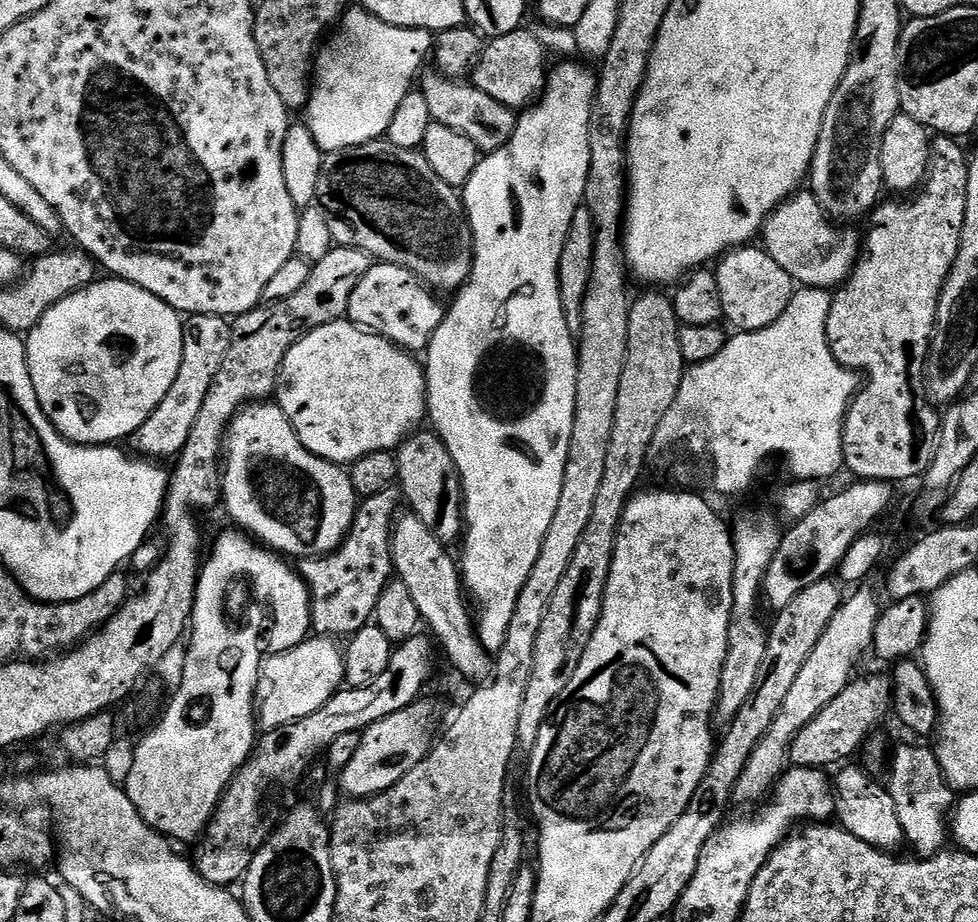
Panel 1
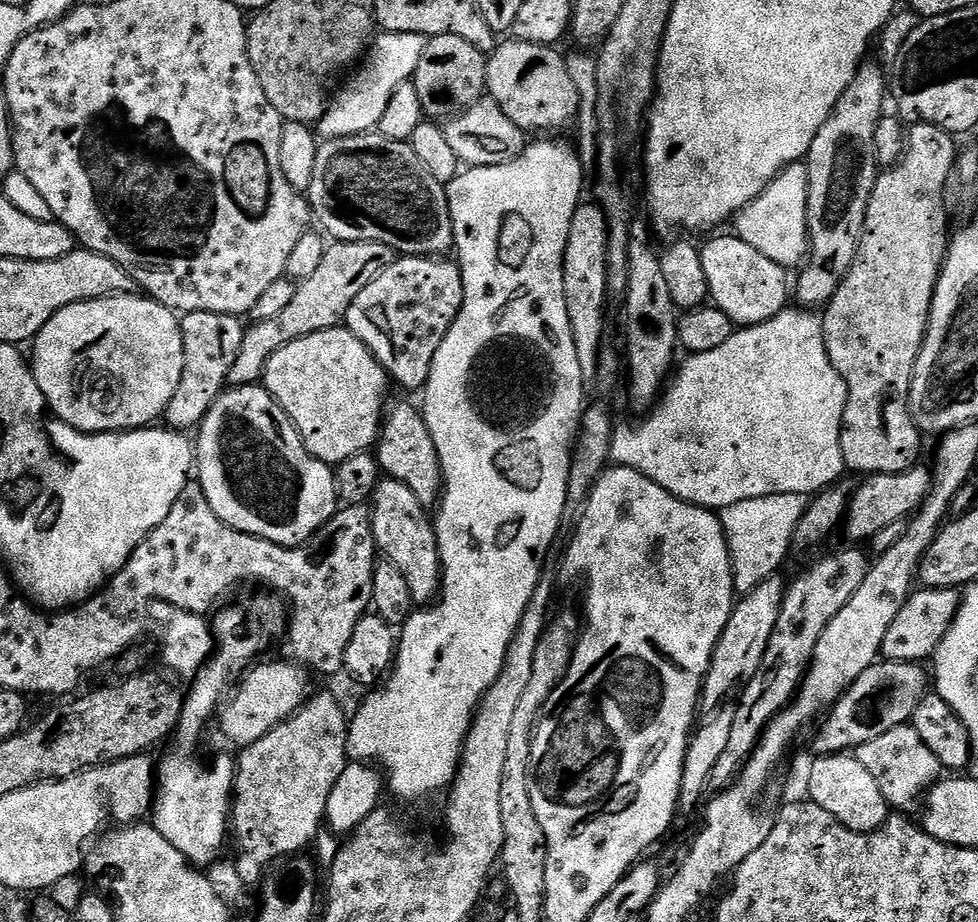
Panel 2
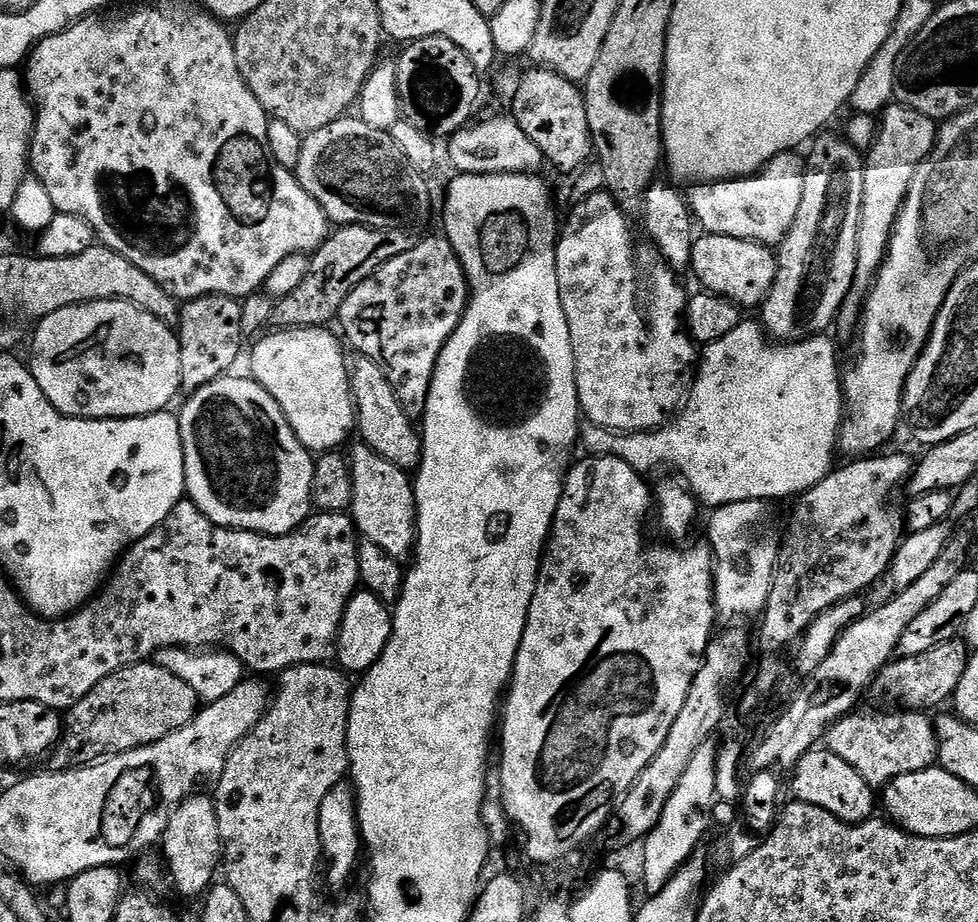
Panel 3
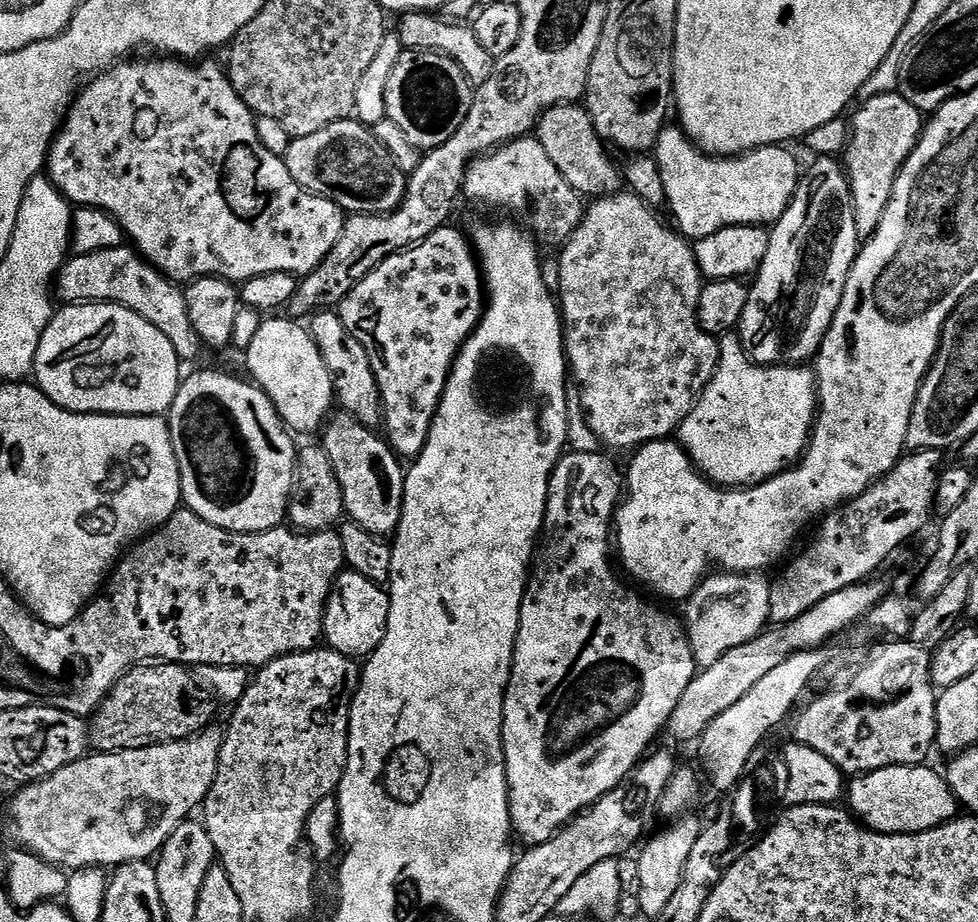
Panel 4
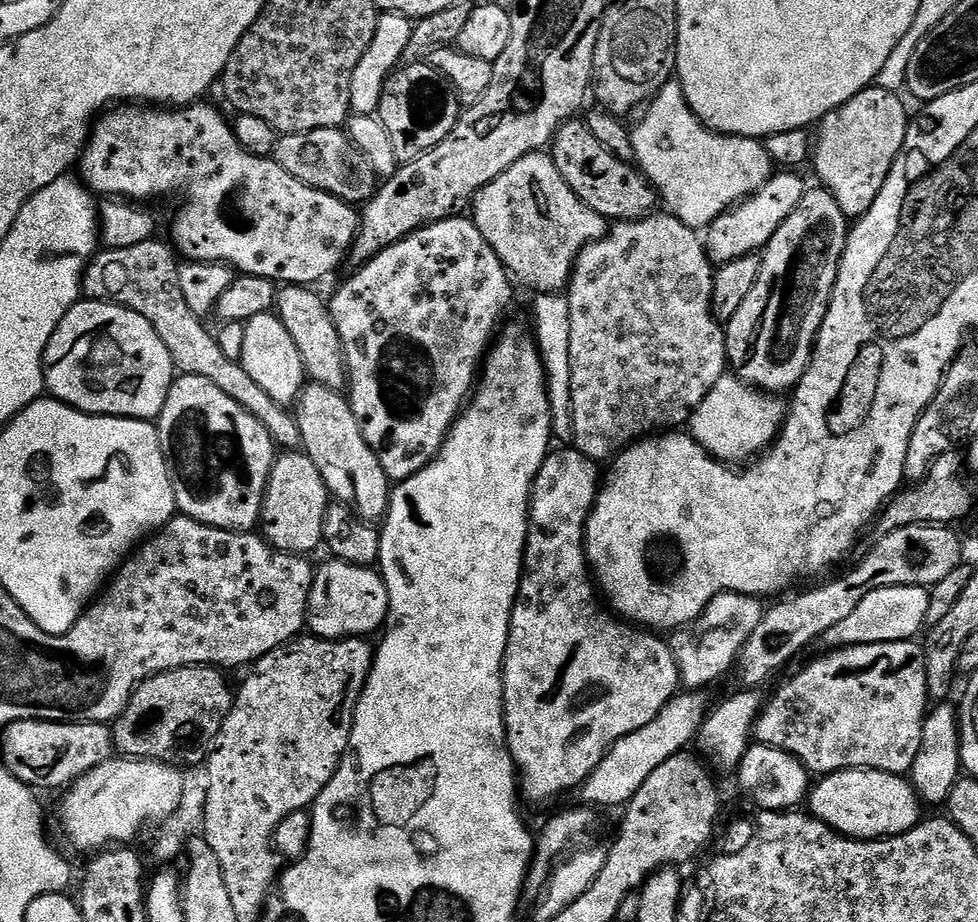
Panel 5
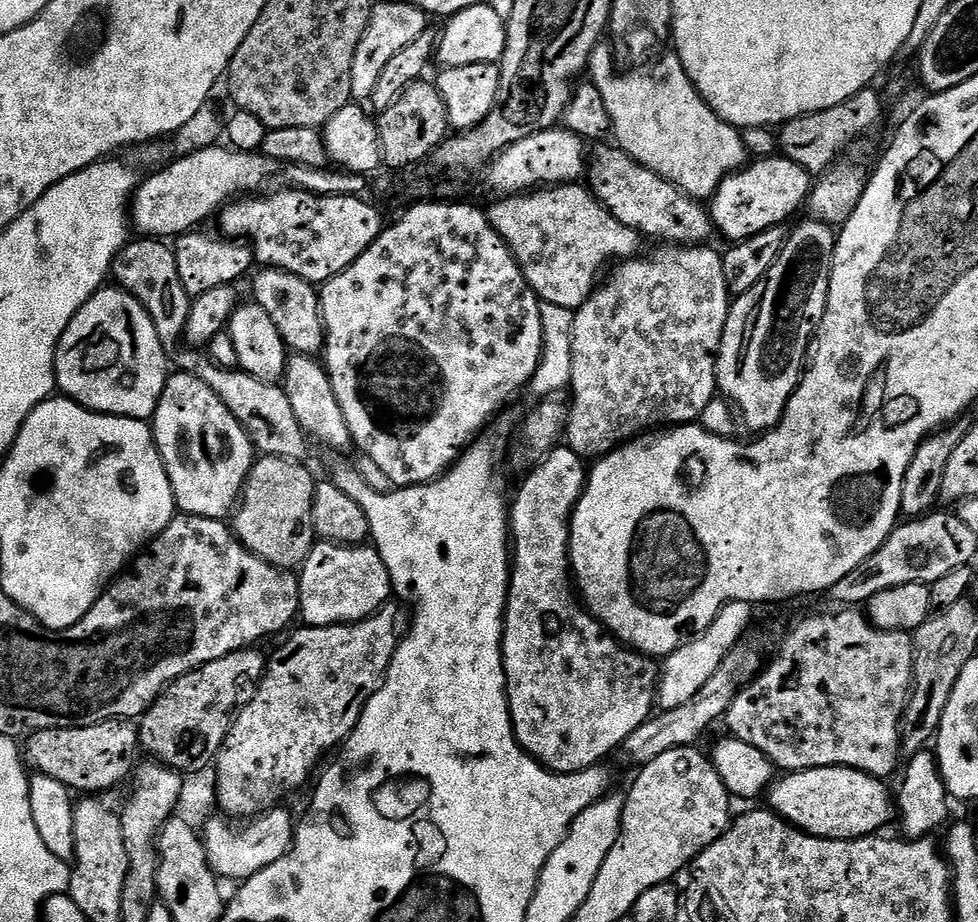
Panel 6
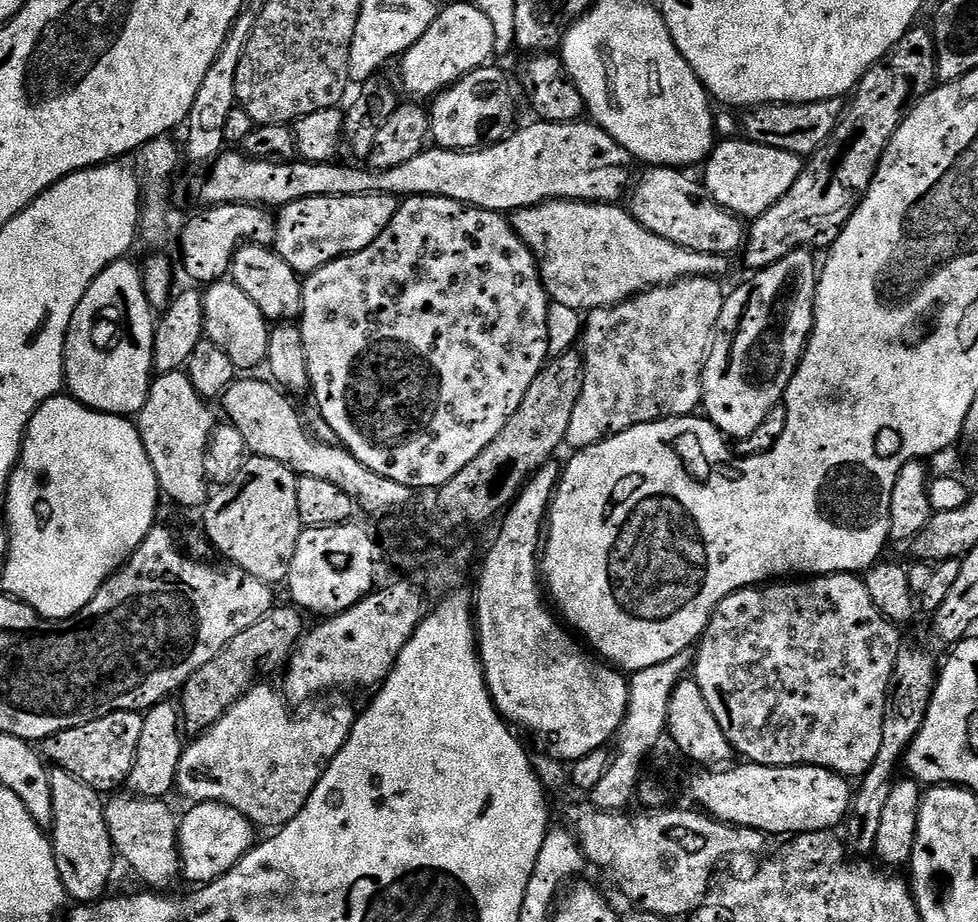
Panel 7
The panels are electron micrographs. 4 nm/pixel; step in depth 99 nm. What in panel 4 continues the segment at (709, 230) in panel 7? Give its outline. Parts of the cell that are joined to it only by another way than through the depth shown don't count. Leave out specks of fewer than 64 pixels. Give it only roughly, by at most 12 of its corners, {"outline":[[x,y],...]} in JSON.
{"outline":[[549,108],[534,129],[584,198],[615,196],[622,172],[587,108]]}

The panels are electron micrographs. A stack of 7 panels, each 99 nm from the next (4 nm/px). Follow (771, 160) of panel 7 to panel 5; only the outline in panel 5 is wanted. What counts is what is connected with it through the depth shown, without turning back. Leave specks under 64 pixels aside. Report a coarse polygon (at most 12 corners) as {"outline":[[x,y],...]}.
{"outline":[[777,171],[702,239],[713,265],[767,248],[806,183]]}

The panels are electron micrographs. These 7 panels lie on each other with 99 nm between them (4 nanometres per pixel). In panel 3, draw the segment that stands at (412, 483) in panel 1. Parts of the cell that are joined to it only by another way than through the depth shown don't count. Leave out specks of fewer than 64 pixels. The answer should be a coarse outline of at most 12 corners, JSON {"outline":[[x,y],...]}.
{"outline":[[350,364],[359,439],[405,470],[424,441],[382,366]]}

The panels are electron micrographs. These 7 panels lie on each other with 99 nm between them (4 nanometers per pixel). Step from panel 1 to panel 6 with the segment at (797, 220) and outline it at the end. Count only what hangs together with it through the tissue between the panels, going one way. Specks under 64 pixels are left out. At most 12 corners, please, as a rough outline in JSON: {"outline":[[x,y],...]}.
{"outline":[[680,57],[619,76],[586,69],[615,143],[711,201],[749,163],[741,129],[701,98]]}

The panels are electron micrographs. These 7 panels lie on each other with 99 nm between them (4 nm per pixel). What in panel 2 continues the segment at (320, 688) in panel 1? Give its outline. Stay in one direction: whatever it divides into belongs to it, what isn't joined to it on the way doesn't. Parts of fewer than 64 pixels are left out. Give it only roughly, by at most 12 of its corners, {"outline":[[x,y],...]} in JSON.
{"outline":[[249,667],[218,716],[230,743],[266,738],[309,699],[309,669]]}

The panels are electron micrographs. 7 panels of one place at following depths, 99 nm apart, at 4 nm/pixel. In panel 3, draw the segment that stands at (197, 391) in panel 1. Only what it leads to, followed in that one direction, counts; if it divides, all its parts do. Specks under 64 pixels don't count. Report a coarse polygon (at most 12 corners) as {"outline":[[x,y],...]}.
{"outline":[[203,296],[181,307],[180,378],[191,394],[240,356],[242,303]]}

